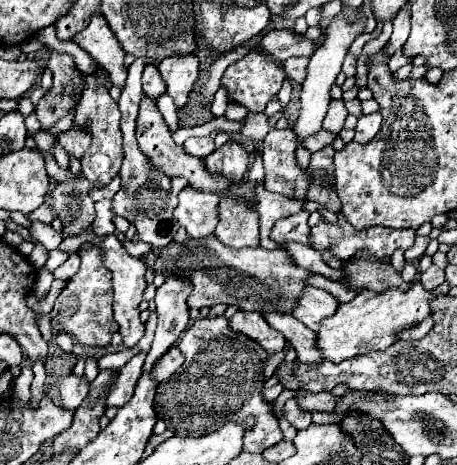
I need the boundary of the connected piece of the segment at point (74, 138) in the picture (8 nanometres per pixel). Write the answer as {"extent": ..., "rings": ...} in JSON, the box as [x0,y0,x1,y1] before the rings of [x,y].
{"extent":[57,125,91,159],"rings":[[[71,125],[69,131],[57,135],[57,141],[69,155],[73,155],[75,159],[81,159],[81,155],[85,155],[85,151],[89,151],[91,135],[89,135],[89,131]]]}

